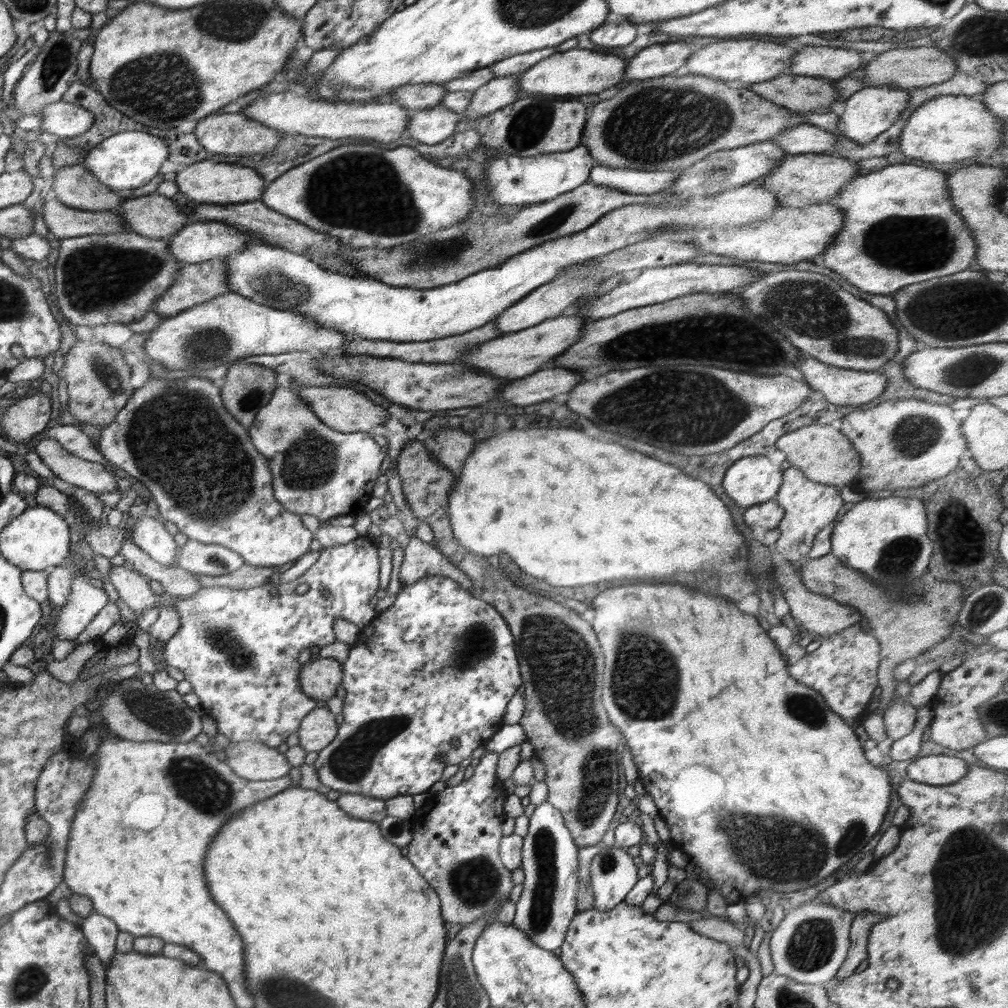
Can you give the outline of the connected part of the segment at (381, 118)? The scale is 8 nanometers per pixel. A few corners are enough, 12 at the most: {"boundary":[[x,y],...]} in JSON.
{"boundary":[[250,94],[241,116],[288,135],[404,138],[395,102]]}

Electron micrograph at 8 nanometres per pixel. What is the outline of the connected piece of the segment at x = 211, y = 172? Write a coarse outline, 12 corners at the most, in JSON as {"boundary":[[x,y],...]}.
{"boundary":[[214,162],[185,166],[176,188],[199,203],[260,200],[256,170]]}

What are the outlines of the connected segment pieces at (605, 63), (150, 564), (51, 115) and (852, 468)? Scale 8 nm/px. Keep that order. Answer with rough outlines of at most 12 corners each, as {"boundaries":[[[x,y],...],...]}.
{"boundaries":[[[574,47],[517,75],[530,95],[600,94],[627,60]],[[130,538],[118,555],[160,582],[165,594],[186,598],[202,588],[194,573],[155,562]],[[76,103],[46,104],[39,132],[84,134],[94,115]],[[832,426],[777,440],[805,478],[854,485],[861,457]]]}

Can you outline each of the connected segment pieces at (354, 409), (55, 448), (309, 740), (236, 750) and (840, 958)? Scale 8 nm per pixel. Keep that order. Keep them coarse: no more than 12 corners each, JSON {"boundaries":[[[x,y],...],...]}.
{"boundaries":[[[348,386],[298,396],[337,432],[369,433],[388,410]],[[57,440],[33,450],[65,483],[116,493],[116,473],[73,456]],[[328,707],[310,711],[299,745],[320,752],[336,737],[339,717]],[[252,740],[230,742],[227,765],[248,780],[289,774],[284,753]],[[820,901],[771,938],[779,976],[826,984],[846,961],[853,914]]]}

